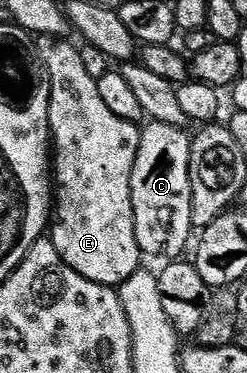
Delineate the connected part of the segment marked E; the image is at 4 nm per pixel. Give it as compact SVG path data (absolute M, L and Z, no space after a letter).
M41 36L35 40L36 52L49 76L48 126L50 128L49 144L53 149L53 215L49 220L49 235L57 254L66 264L73 266L73 270L77 270L77 274L81 274L93 282L118 286L125 278L129 278L129 274L138 272L141 268L141 253L133 230L133 206L131 205L131 171L133 170L133 158L137 154L139 145L140 125L134 120L117 118L117 114L113 114L113 110L109 110L109 106L105 106L101 93L97 91L96 77L93 72L91 76L82 54L69 41L70 39L58 36Z

